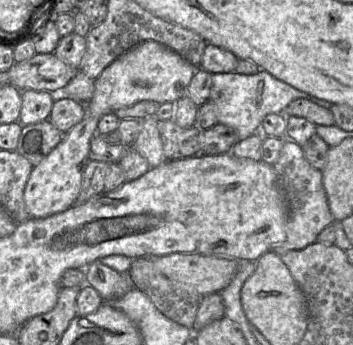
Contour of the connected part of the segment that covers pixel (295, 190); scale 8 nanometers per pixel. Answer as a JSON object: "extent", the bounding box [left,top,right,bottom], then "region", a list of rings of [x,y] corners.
{"extent":[270,139,336,256],"region":[[[284,139],[280,155],[273,166],[277,183],[288,203],[288,220],[285,241],[275,244],[270,251],[279,256],[292,250],[302,250],[315,243],[319,234],[336,221],[330,211],[323,187],[323,173],[314,168],[305,158],[303,149],[291,139]]]}

